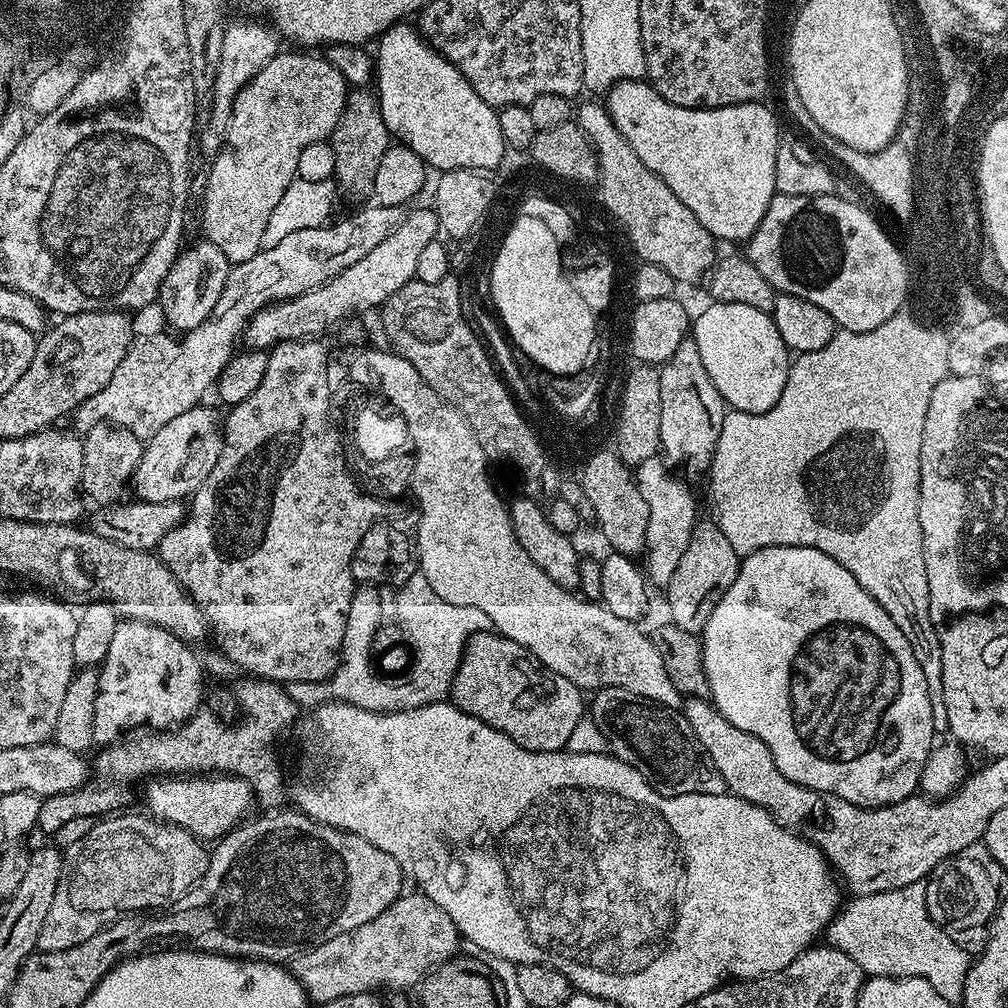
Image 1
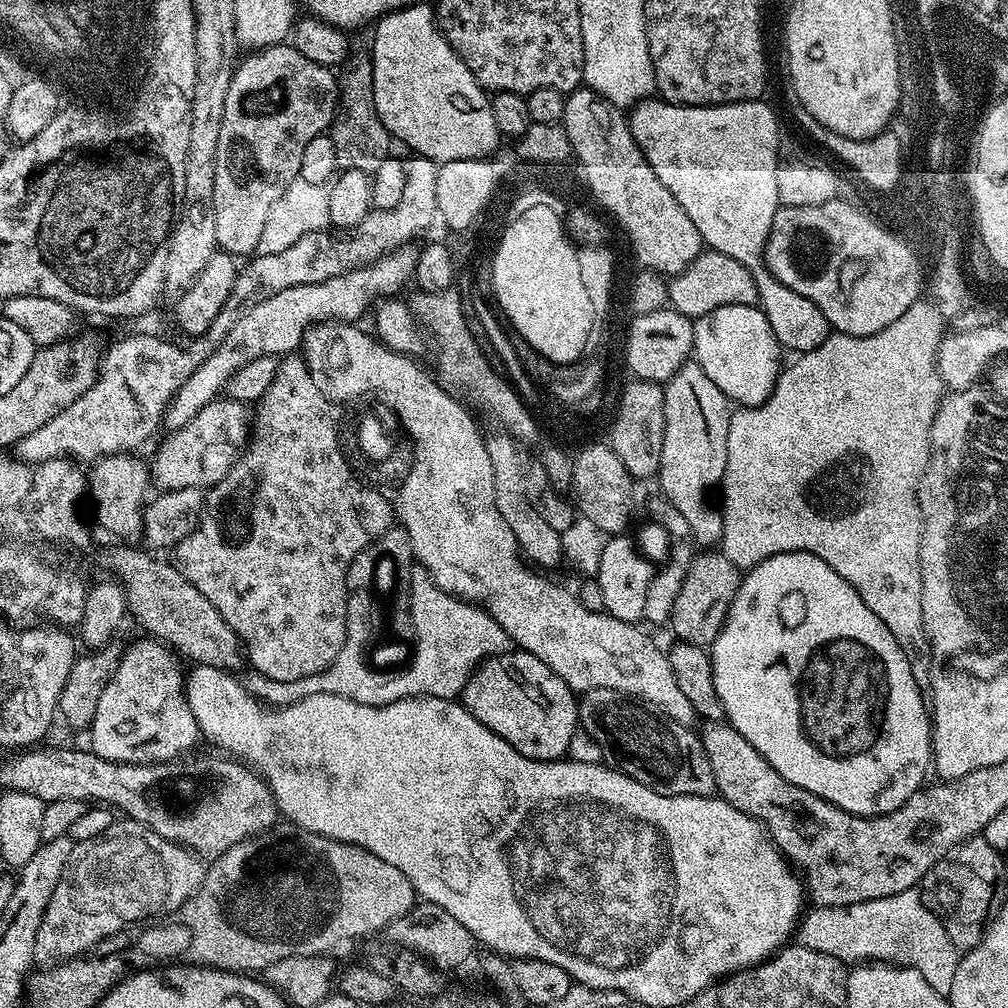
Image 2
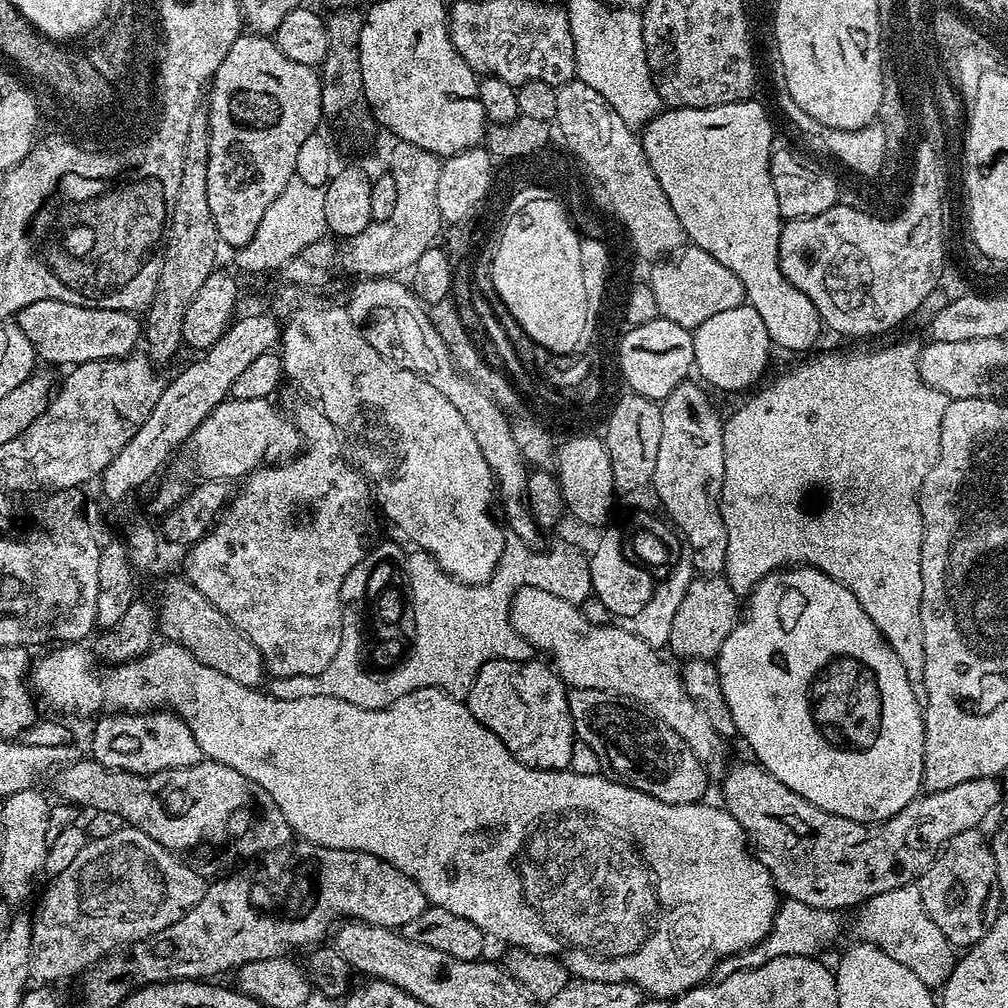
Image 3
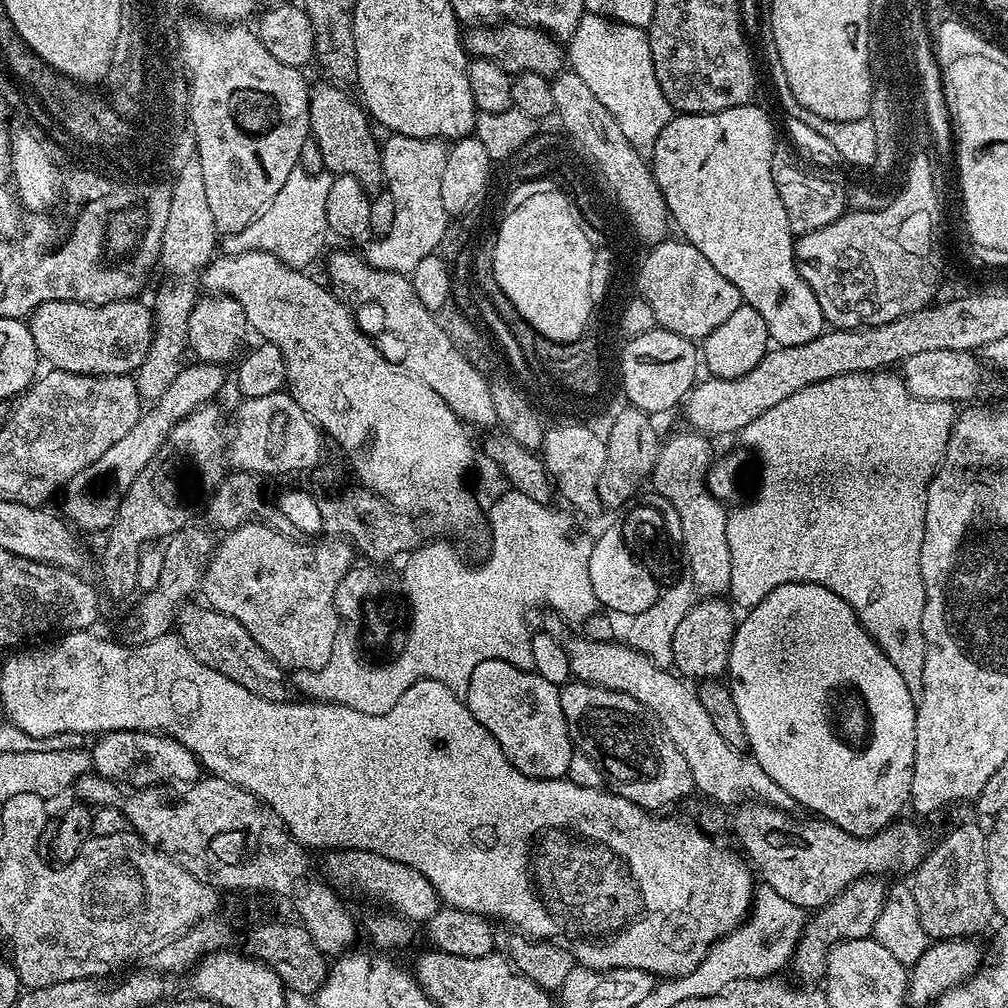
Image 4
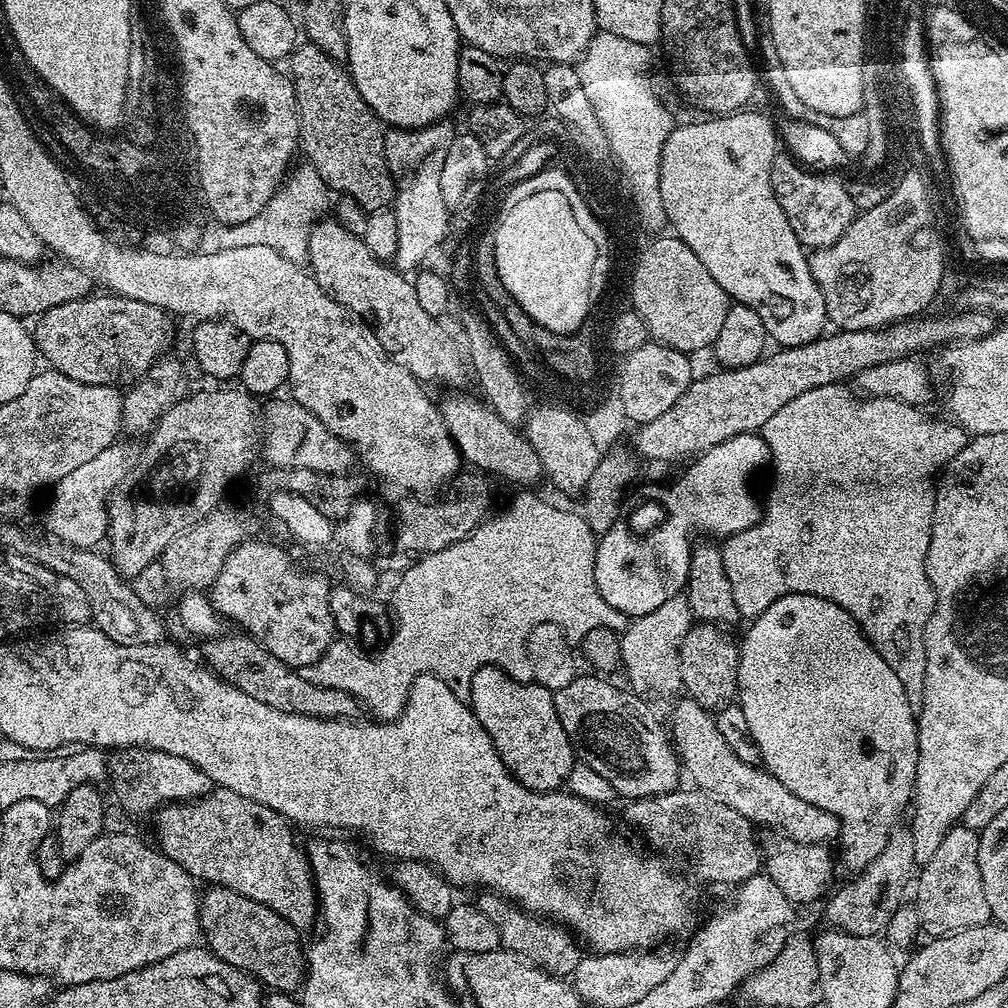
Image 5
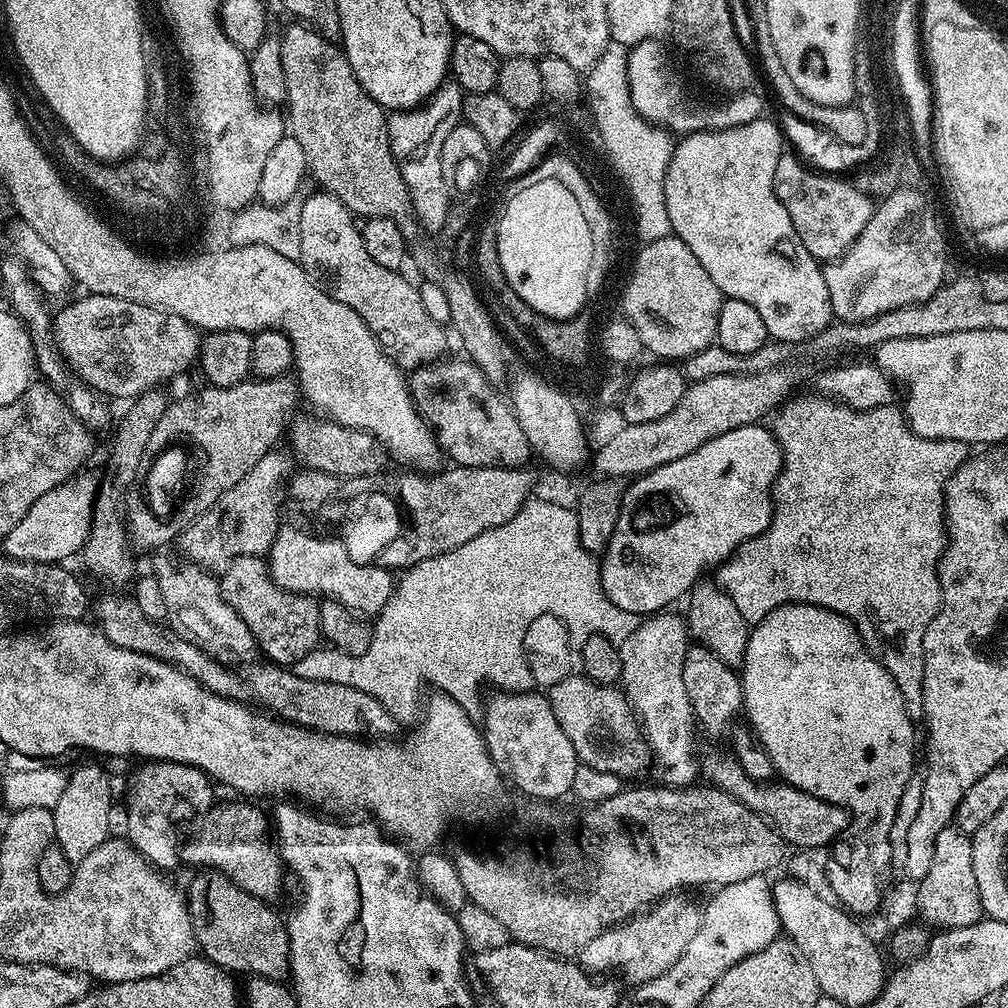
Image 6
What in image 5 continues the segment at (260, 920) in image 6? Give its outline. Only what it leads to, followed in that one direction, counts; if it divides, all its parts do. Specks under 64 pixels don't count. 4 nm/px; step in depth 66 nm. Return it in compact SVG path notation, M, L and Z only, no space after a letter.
M212 886L200 897L200 930L203 943L209 952L213 952L230 966L238 966L238 970L250 973L259 980L265 989L273 992L296 994L303 989L306 975L306 948L300 945L301 933L286 918L282 918L274 910L246 898L229 888Z

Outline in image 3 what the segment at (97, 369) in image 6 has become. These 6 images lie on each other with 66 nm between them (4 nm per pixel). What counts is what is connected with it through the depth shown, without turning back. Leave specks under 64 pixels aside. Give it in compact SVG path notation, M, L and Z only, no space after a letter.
M39 300L30 302L22 311L17 312L14 323L26 334L30 346L41 361L49 360L52 364L68 364L75 366L91 360L120 360L124 356L133 355L137 351L136 343L142 340L142 324L133 313L126 310L110 308L87 308L70 302L57 300Z

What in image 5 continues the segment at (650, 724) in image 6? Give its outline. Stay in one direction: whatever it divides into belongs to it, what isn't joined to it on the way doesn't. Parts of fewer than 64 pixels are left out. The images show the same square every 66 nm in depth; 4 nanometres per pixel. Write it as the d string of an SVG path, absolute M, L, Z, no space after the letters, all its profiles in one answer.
M684 594L672 596L658 610L650 610L650 614L642 614L635 617L623 632L619 633L621 646L621 665L627 670L631 691L637 694L648 694L644 692L672 692L680 684L680 643L682 638L692 629L694 617L688 597Z

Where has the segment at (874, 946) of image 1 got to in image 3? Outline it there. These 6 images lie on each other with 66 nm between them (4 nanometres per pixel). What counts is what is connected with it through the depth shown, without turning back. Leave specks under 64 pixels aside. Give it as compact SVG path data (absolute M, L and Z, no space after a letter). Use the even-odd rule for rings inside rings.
M919 883L898 886L898 890L886 890L886 894L878 894L865 900L855 913L854 930L865 944L873 944L878 950L890 954L894 962L902 962L902 966L910 966L918 978L933 990L943 988L950 978L958 959L957 949L934 926L934 918L926 914L926 906L922 906L922 894ZM783 899L776 909L775 918L772 920L771 930L754 947L733 956L725 957L716 965L715 977L729 977L738 969L757 968L764 965L771 958L788 956L813 957L822 946L826 946L838 934L839 915L821 908L813 908L796 899Z

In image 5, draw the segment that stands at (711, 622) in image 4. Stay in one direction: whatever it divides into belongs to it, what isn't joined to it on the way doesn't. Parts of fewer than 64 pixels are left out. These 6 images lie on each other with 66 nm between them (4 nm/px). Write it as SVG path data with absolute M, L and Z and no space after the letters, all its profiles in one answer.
M703 622L693 623L680 643L680 684L694 702L709 710L719 709L737 695L736 679L740 649L723 627Z

